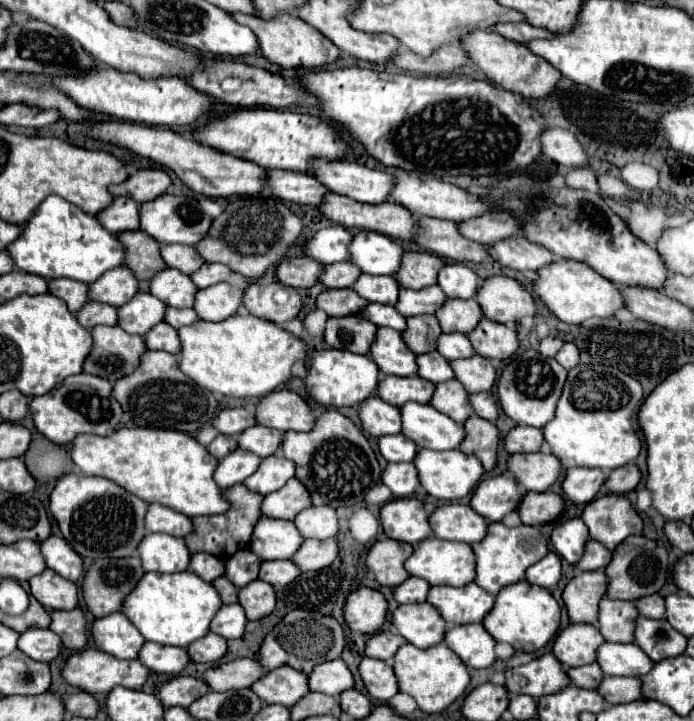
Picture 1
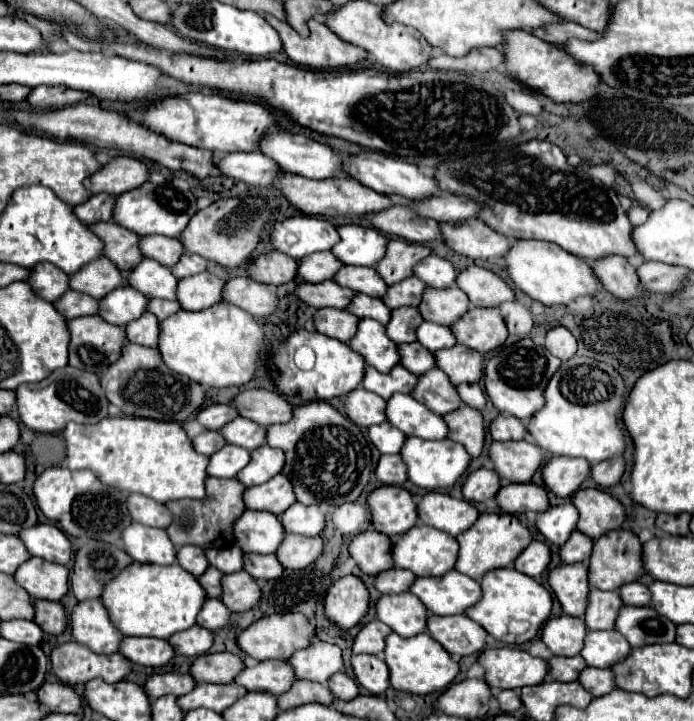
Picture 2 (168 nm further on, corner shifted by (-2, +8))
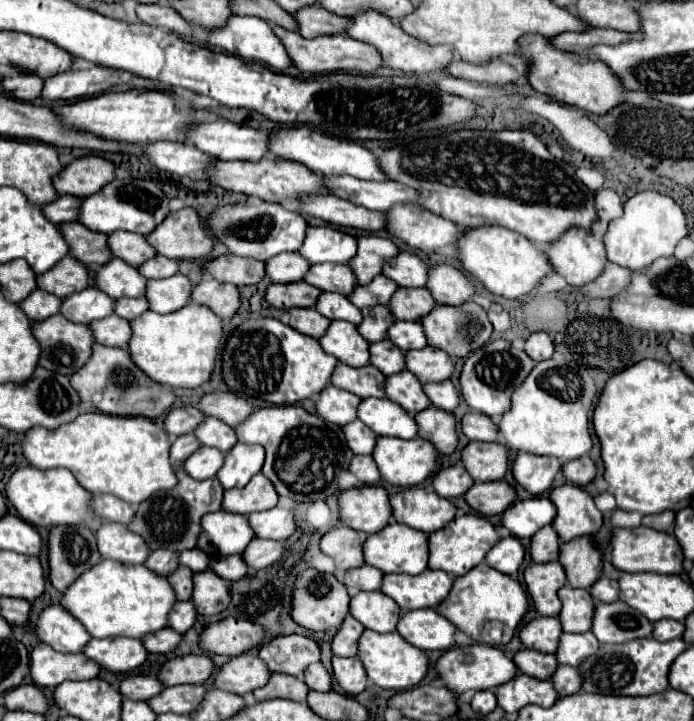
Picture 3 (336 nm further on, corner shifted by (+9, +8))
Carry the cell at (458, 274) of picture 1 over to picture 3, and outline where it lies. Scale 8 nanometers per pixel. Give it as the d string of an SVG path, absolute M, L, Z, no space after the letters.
M399 252L399 256L391 258L383 266L383 274L391 278L397 286L425 286L425 272L427 266L421 262L419 256L411 252Z

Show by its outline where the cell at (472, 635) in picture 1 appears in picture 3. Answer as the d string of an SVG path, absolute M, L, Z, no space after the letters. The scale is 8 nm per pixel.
M431 608L405 612L397 624L397 632L413 646L421 650L449 650L453 642L455 626Z

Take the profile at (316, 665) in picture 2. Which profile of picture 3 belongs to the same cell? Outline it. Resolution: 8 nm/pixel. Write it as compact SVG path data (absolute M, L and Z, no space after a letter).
M299 634L277 636L259 648L259 658L271 672L285 672L301 678L303 668L319 662L319 646L315 640Z

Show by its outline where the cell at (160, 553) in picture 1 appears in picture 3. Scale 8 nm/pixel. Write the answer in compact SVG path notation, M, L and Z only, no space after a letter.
M103 522L97 530L97 548L103 558L121 560L123 564L143 564L149 548L141 536L133 536L127 526L117 522Z

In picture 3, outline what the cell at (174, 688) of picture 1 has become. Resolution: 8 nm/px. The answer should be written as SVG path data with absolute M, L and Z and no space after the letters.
M137 674L137 676L127 676L123 678L119 692L125 698L131 700L149 700L153 696L157 696L163 690L161 682L153 676L145 676L145 674Z

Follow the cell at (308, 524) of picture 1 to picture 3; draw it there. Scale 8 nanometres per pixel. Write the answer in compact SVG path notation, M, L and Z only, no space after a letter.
M281 506L263 512L253 512L247 516L247 520L257 538L269 538L269 540L287 540L297 526L293 512Z

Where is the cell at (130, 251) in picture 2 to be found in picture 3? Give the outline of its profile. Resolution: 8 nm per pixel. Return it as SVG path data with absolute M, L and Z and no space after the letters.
M67 222L59 226L61 236L69 244L69 252L75 260L79 260L85 266L101 266L105 260L111 258L111 252L107 248L107 236L91 232L79 222Z

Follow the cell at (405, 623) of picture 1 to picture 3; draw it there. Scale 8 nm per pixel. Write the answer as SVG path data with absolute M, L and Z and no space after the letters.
M357 592L351 598L349 612L365 628L371 628L375 632L393 632L397 620L401 618L397 604L381 592Z

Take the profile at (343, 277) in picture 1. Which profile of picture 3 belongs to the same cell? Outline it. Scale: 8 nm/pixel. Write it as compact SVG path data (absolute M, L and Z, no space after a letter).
M285 252L265 262L265 276L271 282L299 282L303 280L309 266L311 264L305 264L305 260L297 256L297 252Z

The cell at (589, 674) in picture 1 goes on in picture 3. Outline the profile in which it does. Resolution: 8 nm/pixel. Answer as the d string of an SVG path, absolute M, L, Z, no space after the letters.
M527 648L519 650L513 656L513 662L519 668L519 672L541 680L549 680L557 668L557 660L553 654L541 654L537 650L527 650Z

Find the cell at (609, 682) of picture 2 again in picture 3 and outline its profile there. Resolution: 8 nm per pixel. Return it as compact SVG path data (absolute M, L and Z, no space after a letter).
M557 666L557 670L553 672L553 676L549 678L553 682L553 688L557 692L557 696L569 696L579 692L581 688L581 676L577 672L577 668L569 668L569 666Z

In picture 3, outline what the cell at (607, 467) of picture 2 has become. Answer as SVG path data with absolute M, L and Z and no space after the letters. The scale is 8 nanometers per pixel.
M581 456L581 458L577 458L577 460L565 462L565 464L561 466L561 474L563 474L569 482L573 482L573 484L577 484L577 486L585 486L585 484L589 484L589 482L595 478L597 468L595 468L595 464L593 464L593 460L591 460L589 456Z

